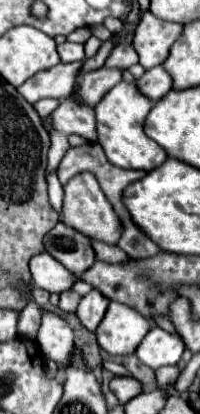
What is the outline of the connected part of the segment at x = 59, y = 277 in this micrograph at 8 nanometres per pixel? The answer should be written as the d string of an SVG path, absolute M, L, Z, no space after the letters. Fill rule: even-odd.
M47 251L33 255L29 261L29 269L31 269L31 277L33 277L33 285L47 289L49 293L61 293L71 289L73 283L73 275L57 261L53 259Z

